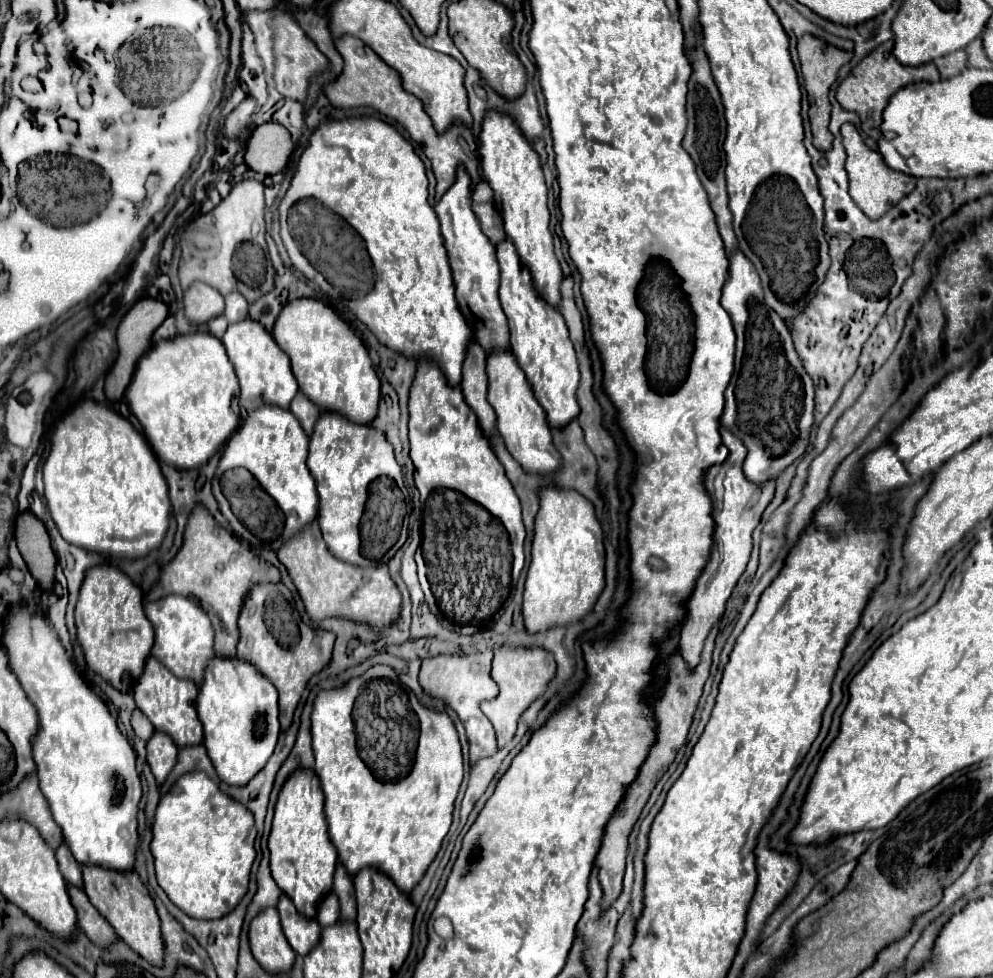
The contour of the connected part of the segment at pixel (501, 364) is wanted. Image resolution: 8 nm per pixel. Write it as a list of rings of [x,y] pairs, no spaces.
[[[494,349],[488,353],[486,361],[488,373],[488,403],[496,411],[496,429],[502,435],[506,449],[512,457],[526,469],[534,473],[552,473],[560,465],[560,453],[550,441],[550,427],[542,405],[536,401],[532,387],[520,369],[514,353],[510,349]]]

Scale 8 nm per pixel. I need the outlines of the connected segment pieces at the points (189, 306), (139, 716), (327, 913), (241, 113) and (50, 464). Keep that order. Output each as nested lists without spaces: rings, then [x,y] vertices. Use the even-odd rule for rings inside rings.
[[[196,281],[184,293],[186,317],[196,325],[204,325],[210,319],[222,315],[222,309],[224,309],[224,297],[206,283]]]
[[[134,709],[134,711],[132,711],[132,719],[130,719],[130,723],[132,723],[134,733],[136,733],[142,741],[148,741],[148,737],[152,737],[154,727],[150,725],[148,717],[146,717],[140,709]]]
[[[330,891],[330,893],[322,899],[322,903],[320,903],[318,913],[316,913],[316,919],[320,921],[322,927],[328,927],[328,925],[334,925],[334,923],[338,921],[338,917],[340,917],[338,897],[334,895],[334,891]]]
[[[250,95],[250,97],[246,97],[246,99],[226,117],[226,121],[224,121],[226,135],[228,135],[230,139],[238,137],[238,135],[246,129],[246,125],[250,123],[254,111],[256,111],[256,99]]]
[[[82,401],[58,421],[52,435],[50,455],[42,467],[42,477],[48,511],[66,541],[124,559],[142,557],[162,543],[170,515],[166,479],[162,477],[156,455],[146,437],[140,435],[128,419],[104,403]]]

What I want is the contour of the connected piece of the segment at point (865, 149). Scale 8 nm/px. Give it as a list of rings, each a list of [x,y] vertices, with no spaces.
[[[844,123],[840,131],[844,137],[846,155],[848,155],[846,173],[848,173],[848,183],[850,183],[850,197],[870,219],[878,219],[916,187],[916,179],[912,175],[894,171],[888,165],[884,165],[882,157],[862,141],[858,129],[852,123]]]

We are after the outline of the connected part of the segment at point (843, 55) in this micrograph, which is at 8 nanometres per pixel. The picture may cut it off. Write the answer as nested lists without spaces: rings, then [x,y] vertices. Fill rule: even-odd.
[[[804,33],[798,41],[798,57],[800,57],[800,63],[802,63],[802,75],[804,75],[804,81],[806,81],[806,91],[808,91],[808,99],[810,99],[810,125],[812,125],[812,137],[814,137],[814,145],[820,149],[820,151],[826,151],[830,149],[832,145],[832,133],[828,129],[828,123],[830,123],[830,101],[828,101],[828,91],[830,91],[830,85],[836,81],[836,75],[838,75],[838,69],[850,61],[850,53],[848,51],[842,51],[834,45],[828,45],[826,41],[810,35],[810,33]]]

